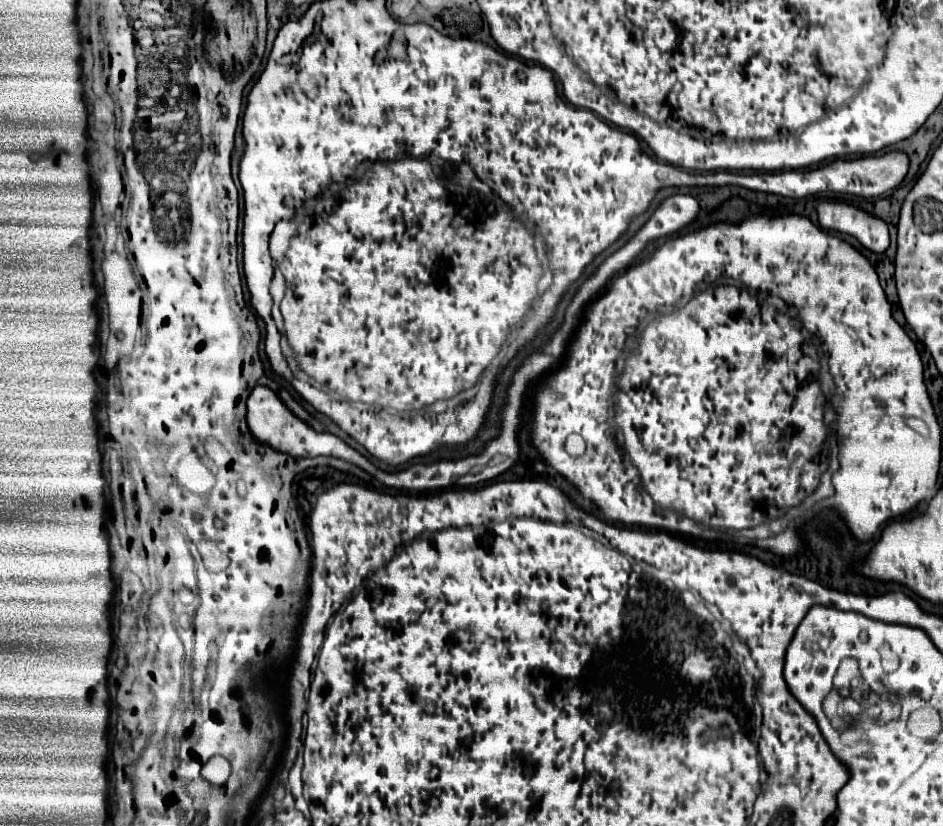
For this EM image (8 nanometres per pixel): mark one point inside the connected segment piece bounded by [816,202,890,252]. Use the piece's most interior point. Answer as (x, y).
(872, 232)

